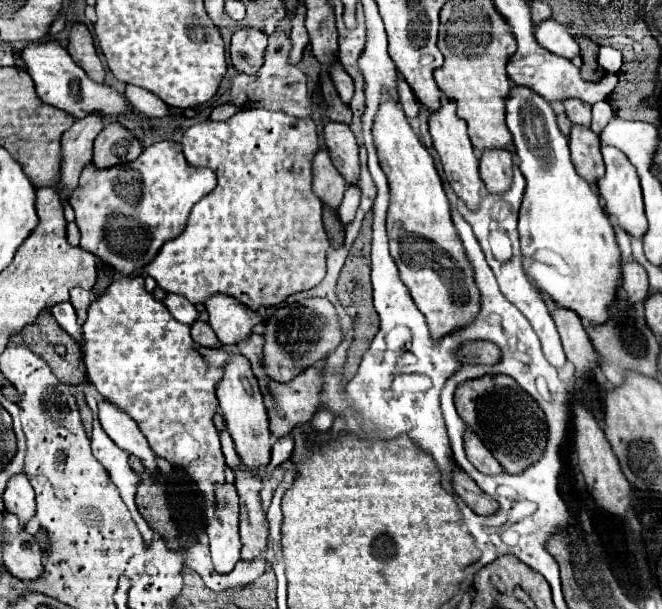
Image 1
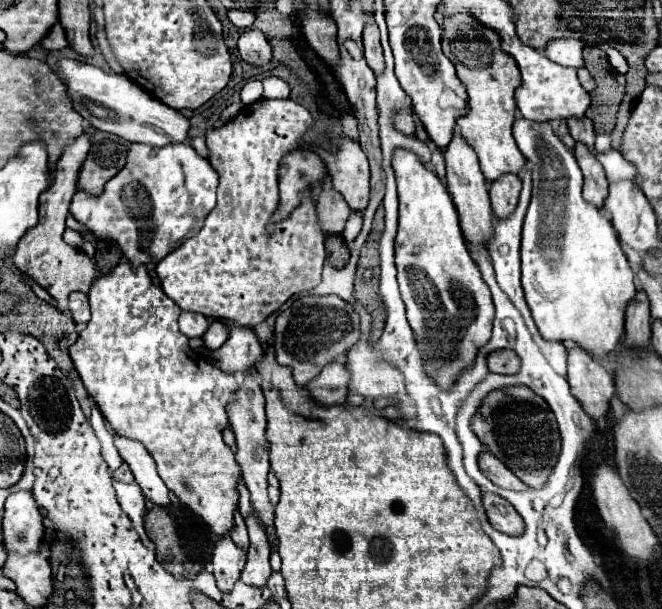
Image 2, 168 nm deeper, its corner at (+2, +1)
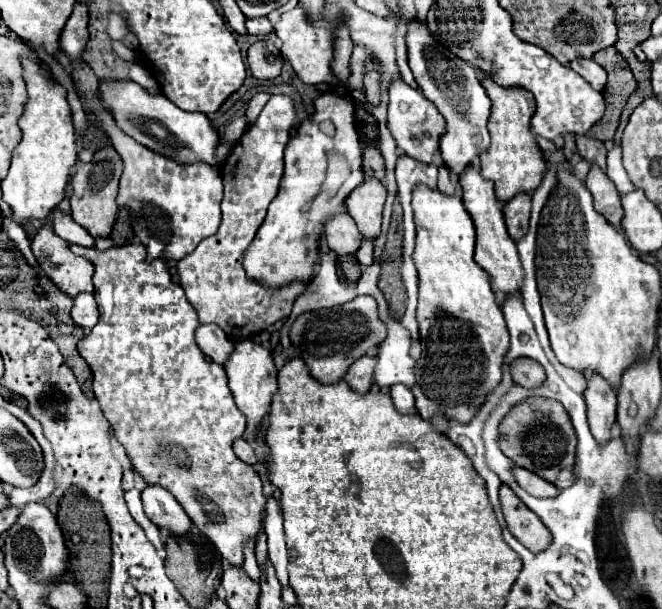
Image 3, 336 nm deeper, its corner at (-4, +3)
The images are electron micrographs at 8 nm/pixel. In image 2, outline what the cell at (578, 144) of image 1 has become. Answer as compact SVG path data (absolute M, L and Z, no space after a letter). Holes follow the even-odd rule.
M576 141L574 155L584 173L584 199L596 207L602 207L608 191L604 167L598 163L596 155L586 145L582 145L582 141Z

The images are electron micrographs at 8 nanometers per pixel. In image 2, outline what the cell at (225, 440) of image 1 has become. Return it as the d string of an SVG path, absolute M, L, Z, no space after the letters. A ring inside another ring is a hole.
M239 477L238 481L238 491L239 491L239 504L238 508L241 515L245 518L246 515L249 515L252 512L251 502L250 502L250 493L243 482L242 477Z

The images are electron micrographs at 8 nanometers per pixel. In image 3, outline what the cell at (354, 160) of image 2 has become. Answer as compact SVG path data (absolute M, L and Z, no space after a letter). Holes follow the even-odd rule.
M368 177L364 185L354 189L348 199L348 213L354 219L364 239L374 241L382 229L382 209L386 201L386 189L378 179Z

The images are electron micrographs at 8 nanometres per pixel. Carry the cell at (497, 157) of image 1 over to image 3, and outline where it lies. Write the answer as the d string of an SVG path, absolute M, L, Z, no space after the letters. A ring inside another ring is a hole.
M520 193L516 195L512 201L508 201L508 205L504 205L504 217L506 217L506 227L508 233L512 235L514 241L520 241L526 231L528 231L528 223L530 223L530 195Z

